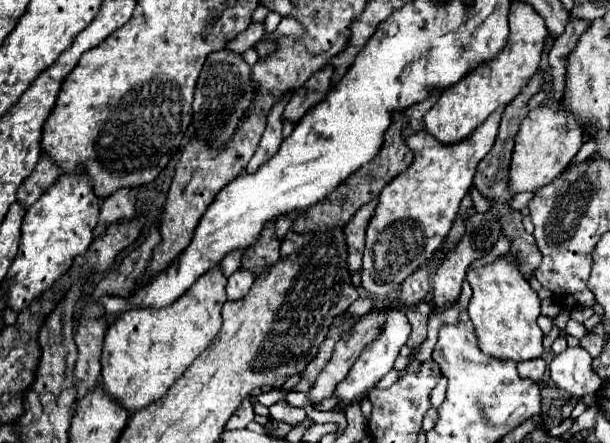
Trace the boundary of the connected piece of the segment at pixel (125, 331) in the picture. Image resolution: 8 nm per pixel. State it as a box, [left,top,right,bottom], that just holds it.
[102,266,226,412]

